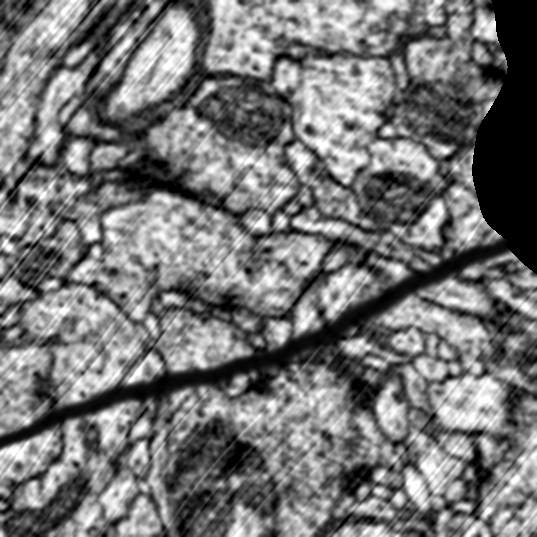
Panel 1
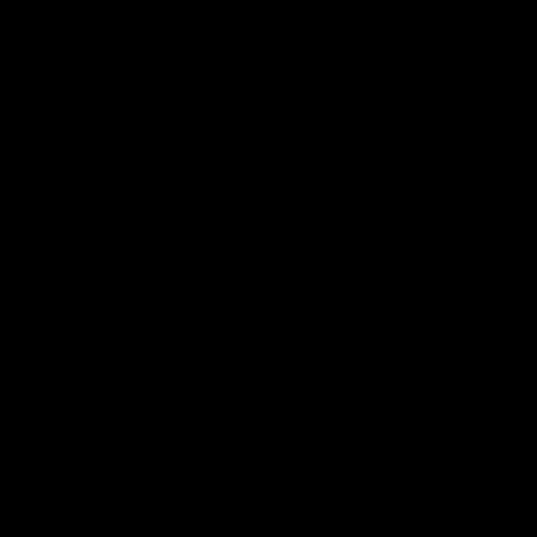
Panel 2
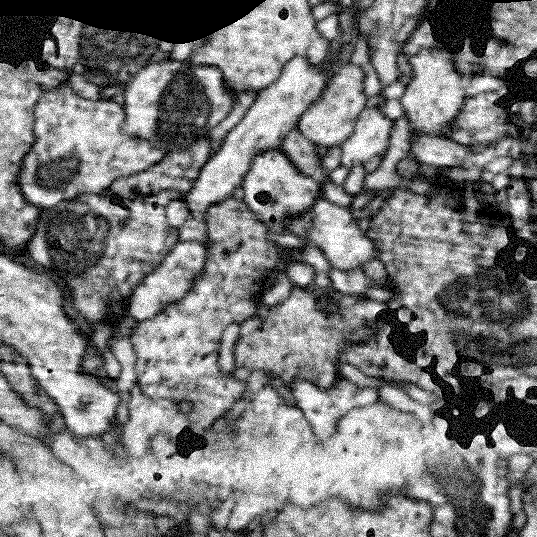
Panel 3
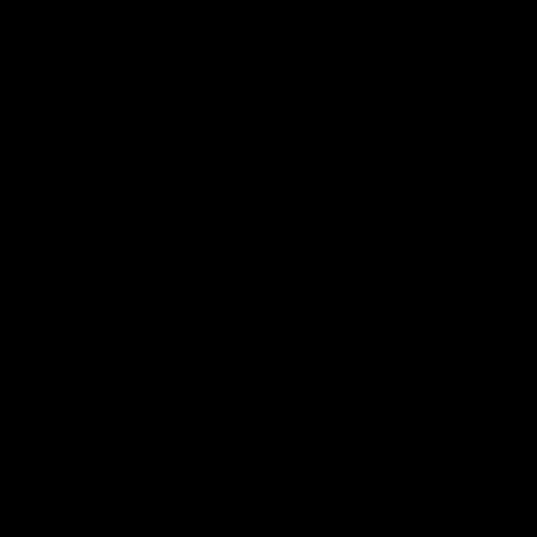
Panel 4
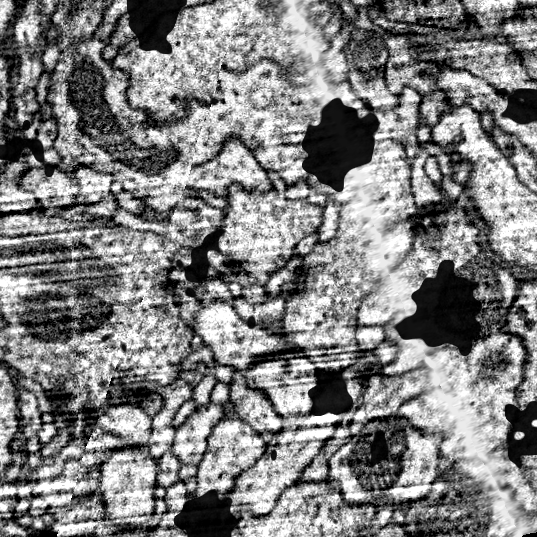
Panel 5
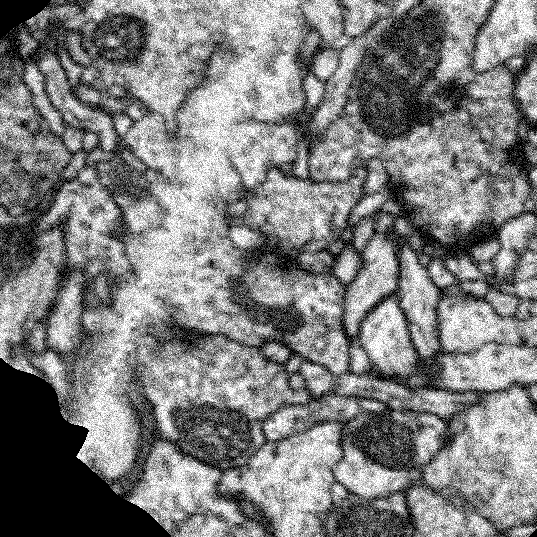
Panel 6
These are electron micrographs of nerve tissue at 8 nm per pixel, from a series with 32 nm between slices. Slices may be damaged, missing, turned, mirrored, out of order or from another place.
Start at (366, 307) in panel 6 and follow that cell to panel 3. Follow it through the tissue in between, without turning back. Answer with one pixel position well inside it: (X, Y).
(346, 246)

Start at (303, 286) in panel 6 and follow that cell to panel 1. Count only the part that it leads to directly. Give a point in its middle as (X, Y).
(167, 242)

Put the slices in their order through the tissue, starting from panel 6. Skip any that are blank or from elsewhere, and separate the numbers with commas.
6, 1, 5, 3

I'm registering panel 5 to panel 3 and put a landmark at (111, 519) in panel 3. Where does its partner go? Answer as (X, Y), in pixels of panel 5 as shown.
(450, 15)

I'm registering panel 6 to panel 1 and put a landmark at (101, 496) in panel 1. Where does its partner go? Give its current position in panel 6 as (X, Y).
(307, 13)

